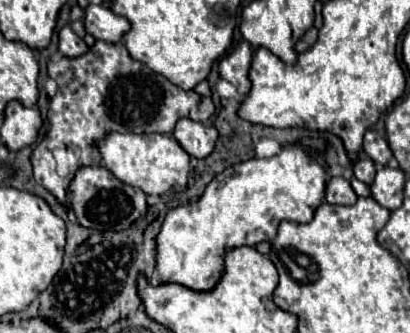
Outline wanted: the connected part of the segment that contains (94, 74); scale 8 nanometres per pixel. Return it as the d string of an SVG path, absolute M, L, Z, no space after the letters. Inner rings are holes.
M97 40L87 54L79 56L79 58L59 58L47 64L47 72L49 76L57 82L57 94L51 98L49 102L49 112L47 112L47 120L49 120L49 130L43 136L43 140L37 144L37 148L33 150L31 156L31 164L33 164L33 176L35 180L47 188L63 206L69 206L69 182L71 176L59 176L57 174L57 162L53 158L53 150L55 148L69 148L75 158L77 158L77 168L81 166L99 166L101 158L97 154L97 150L93 148L93 142L103 138L107 132L159 132L159 134L173 134L173 128L177 124L177 120L181 118L191 118L195 122L201 124L209 124L215 106L211 102L211 98L199 96L193 90L181 90L179 86L171 84L167 78L163 78L161 74L151 72L147 66L139 64L137 60L133 60L129 56L129 52L125 50L123 42L101 42Z

